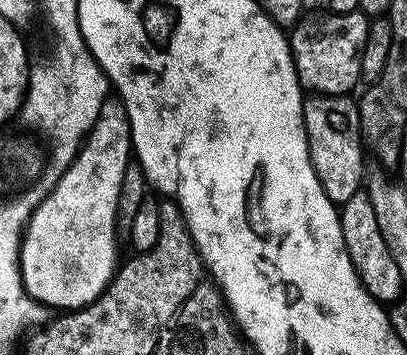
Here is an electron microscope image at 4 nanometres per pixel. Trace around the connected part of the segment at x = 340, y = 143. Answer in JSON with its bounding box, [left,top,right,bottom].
[303,93,367,205]

